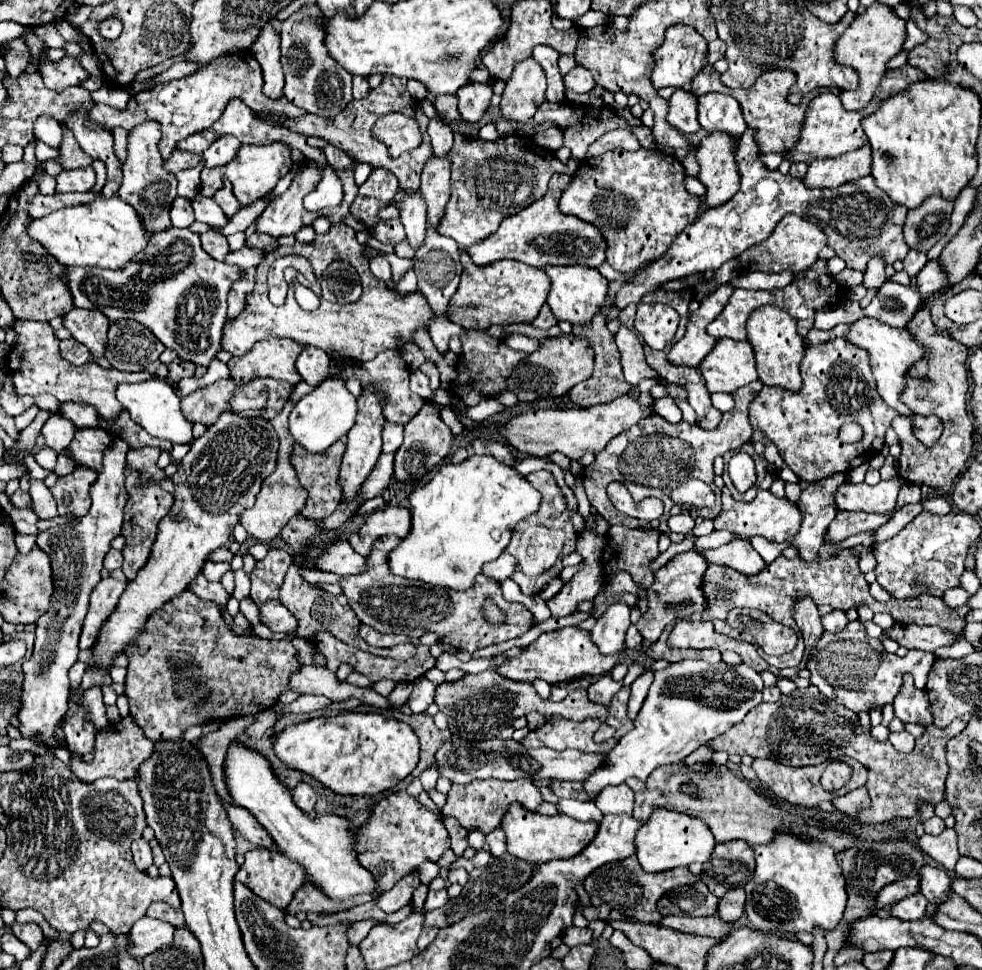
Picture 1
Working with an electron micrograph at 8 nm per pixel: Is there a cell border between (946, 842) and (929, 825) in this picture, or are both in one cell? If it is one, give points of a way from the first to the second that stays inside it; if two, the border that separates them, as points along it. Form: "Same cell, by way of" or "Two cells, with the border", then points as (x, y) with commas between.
Two cells, with the border (925, 833), (938, 836), (938, 834), (941, 834), (947, 828)

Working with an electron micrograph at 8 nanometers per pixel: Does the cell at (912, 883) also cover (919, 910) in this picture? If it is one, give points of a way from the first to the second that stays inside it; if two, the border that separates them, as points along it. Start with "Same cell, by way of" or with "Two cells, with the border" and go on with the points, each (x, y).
Two cells, with the border (889, 909), (889, 907), (892, 907), (894, 904), (897, 904), (900, 900), (906, 898), (906, 896), (911, 896), (915, 893), (919, 893)

